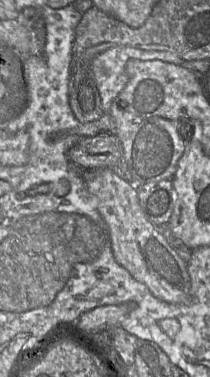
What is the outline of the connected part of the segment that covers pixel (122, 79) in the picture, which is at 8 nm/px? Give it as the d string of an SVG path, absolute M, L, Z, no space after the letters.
M115 46L98 54L93 59L91 68L100 94L103 113L109 113L112 102L129 81L125 70L129 59L159 60L176 65L185 62L171 52L147 51L128 46Z

